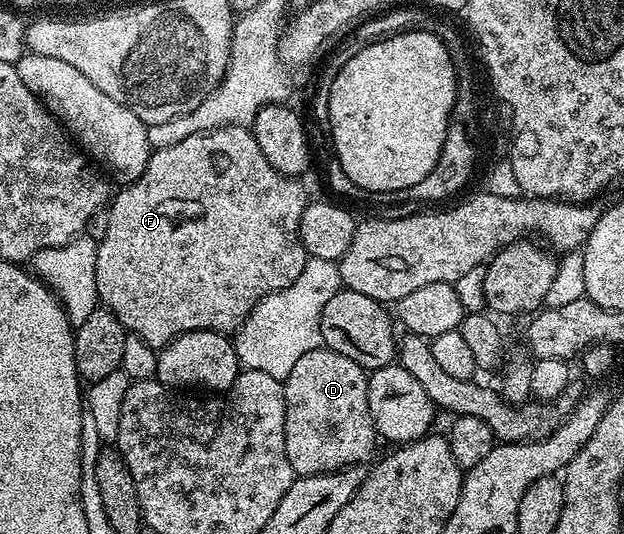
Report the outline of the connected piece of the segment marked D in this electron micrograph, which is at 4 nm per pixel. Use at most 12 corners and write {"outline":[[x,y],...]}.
{"outline":[[326,347],[283,381],[285,455],[308,477],[362,466],[368,370]]}

